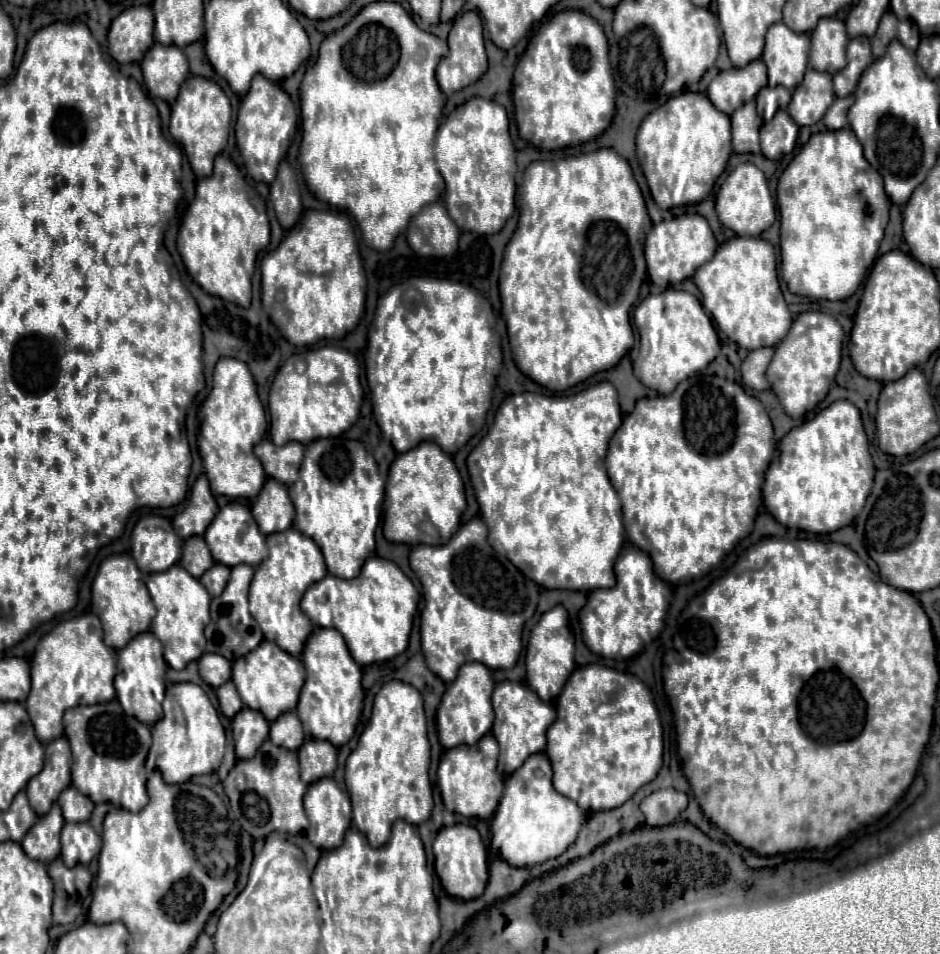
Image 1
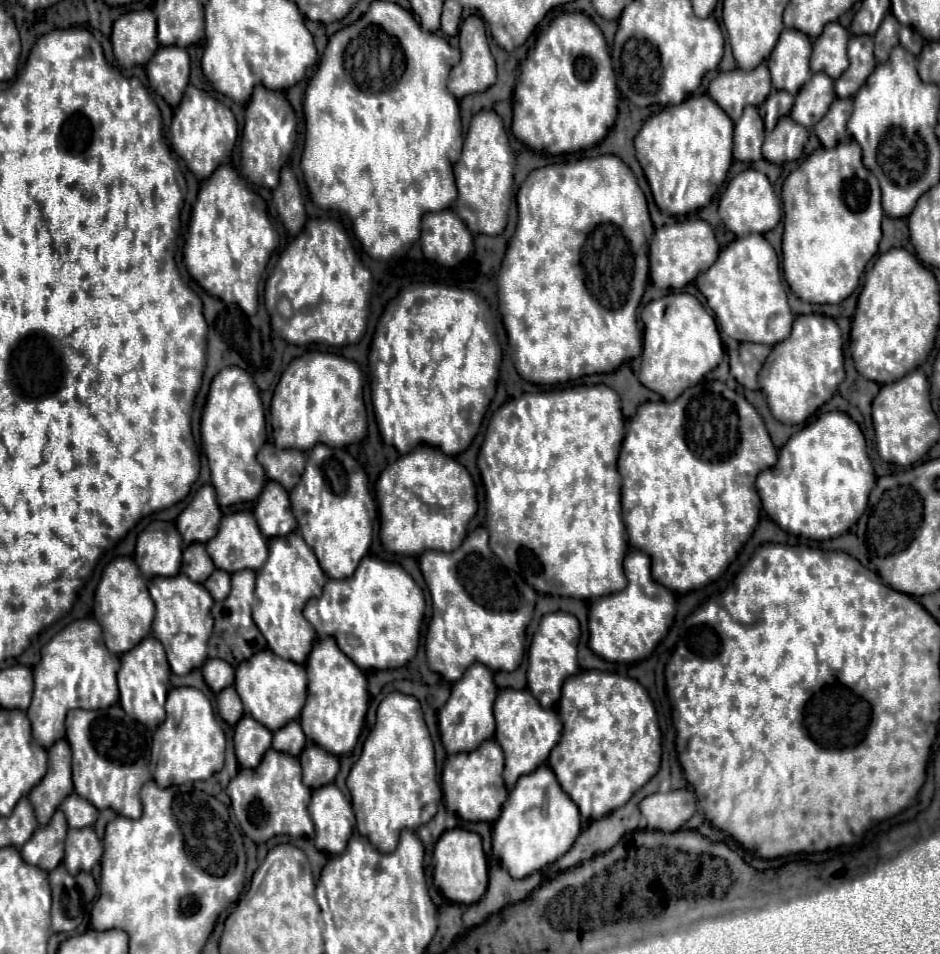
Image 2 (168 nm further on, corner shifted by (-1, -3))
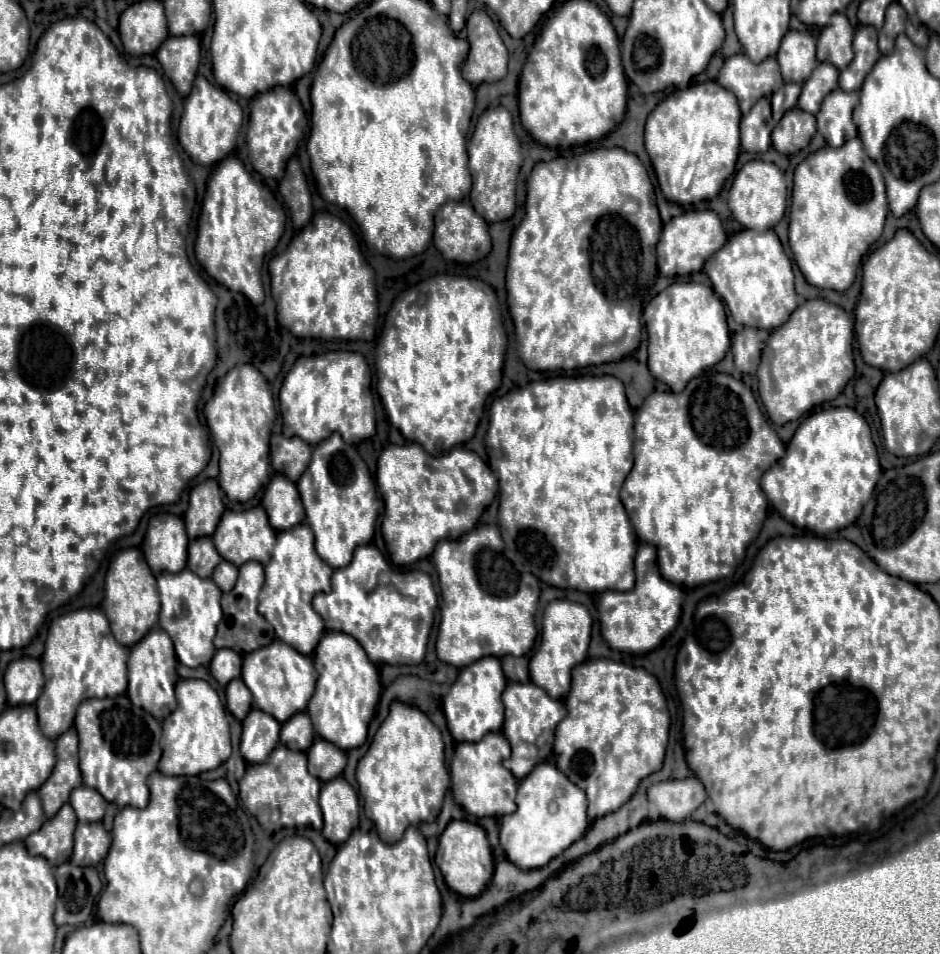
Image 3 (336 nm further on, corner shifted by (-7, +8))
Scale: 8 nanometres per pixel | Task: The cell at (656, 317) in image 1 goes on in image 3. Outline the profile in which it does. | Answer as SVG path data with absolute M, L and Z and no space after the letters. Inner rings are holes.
M697 282L667 286L645 306L642 323L648 334L648 368L673 392L681 392L691 378L723 360L731 344L723 302L711 286Z

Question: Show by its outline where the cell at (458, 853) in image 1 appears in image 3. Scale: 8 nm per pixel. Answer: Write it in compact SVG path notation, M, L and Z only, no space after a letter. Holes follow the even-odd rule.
M451 820L439 838L434 863L439 866L447 886L465 898L479 896L493 876L495 862L487 834L481 826L467 820Z

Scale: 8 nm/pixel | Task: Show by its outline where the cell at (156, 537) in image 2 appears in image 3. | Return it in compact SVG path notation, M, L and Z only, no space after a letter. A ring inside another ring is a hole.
M175 514L151 518L141 550L153 572L179 572L187 564L185 522Z

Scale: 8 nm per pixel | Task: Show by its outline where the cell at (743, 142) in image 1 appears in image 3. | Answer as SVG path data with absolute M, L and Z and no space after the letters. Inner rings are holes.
M761 98L751 112L741 118L741 148L747 152L767 152L773 128L775 122L771 118L771 102Z

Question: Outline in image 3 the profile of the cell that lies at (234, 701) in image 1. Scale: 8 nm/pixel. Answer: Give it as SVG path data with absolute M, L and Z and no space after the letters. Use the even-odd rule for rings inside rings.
M237 678L237 680L231 680L227 684L227 708L229 712L237 718L237 720L243 720L247 716L247 712L251 710L251 702L253 702L253 696L249 692L249 688L245 688L243 680Z

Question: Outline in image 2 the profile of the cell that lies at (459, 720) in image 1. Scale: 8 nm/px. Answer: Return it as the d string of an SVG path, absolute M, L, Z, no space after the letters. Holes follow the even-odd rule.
M473 663L465 675L453 683L451 697L439 709L439 731L445 751L459 753L459 751L475 751L483 741L491 739L495 733L495 719L493 719L493 703L497 697L497 685L493 681L493 671L483 667L483 663Z

